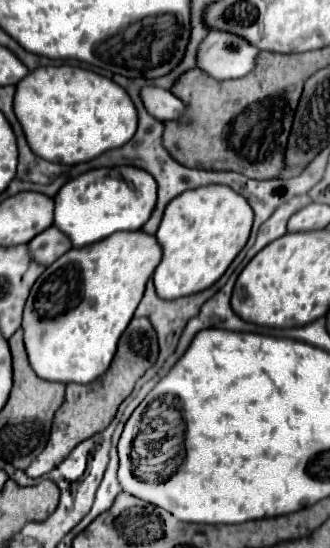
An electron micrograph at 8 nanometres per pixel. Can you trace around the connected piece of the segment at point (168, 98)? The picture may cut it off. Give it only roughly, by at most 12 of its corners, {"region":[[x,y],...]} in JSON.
{"region":[[142,88],[146,110],[160,122],[180,120],[186,106],[170,90]]}

